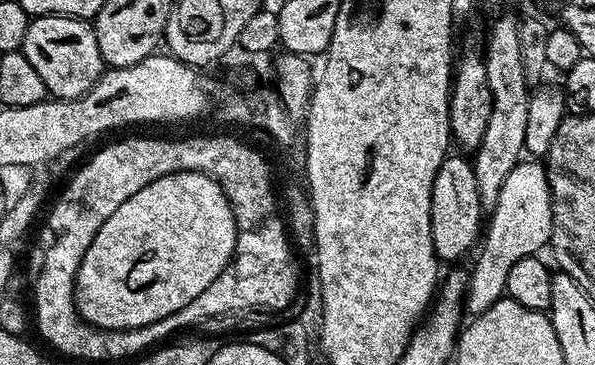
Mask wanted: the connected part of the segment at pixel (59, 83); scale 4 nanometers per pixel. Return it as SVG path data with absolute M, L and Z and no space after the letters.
M76 16L33 17L20 50L39 72L47 93L60 100L78 100L102 77L104 71L93 27Z

